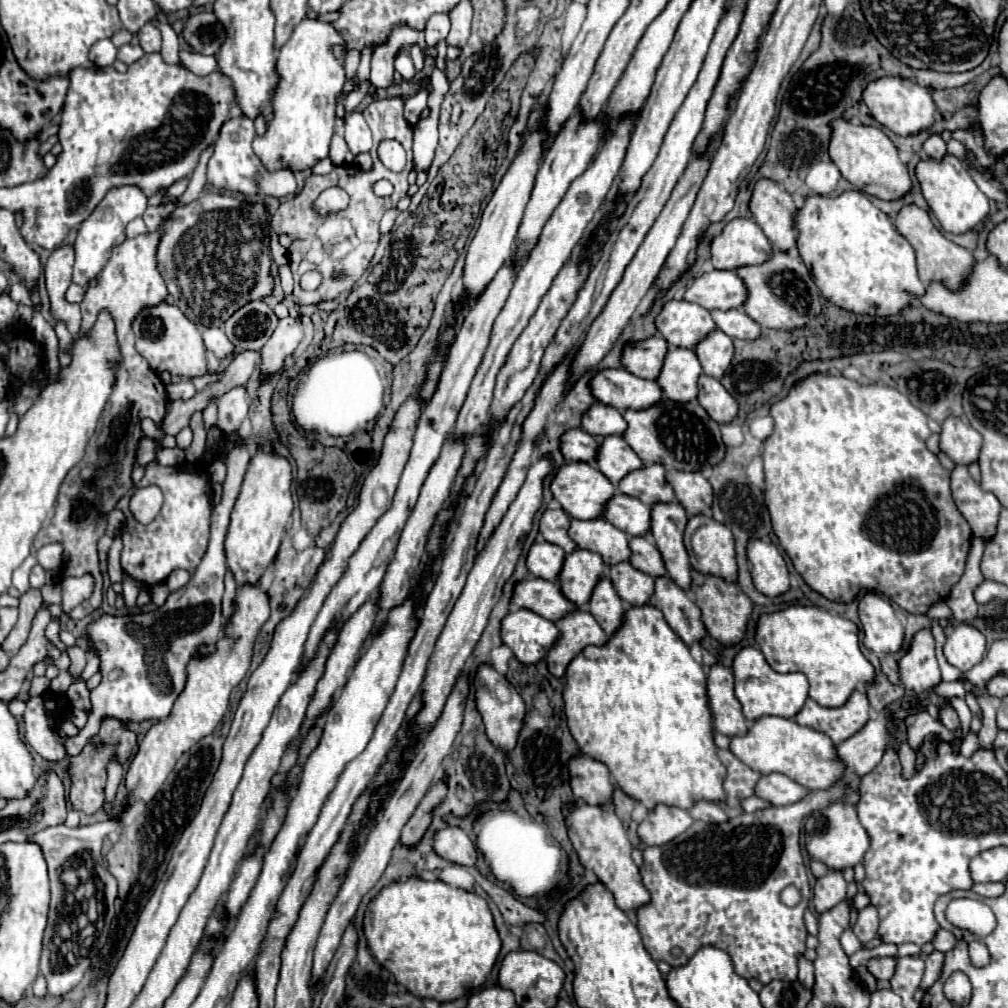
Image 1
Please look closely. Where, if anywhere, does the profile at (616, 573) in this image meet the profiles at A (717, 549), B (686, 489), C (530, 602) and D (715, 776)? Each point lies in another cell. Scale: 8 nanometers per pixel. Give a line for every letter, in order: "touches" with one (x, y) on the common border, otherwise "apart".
A: apart
B: apart
C: apart
D: touches (637, 605)

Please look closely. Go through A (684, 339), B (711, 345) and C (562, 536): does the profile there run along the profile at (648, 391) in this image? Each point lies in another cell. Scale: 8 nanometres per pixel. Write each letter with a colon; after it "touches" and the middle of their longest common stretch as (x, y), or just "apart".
A: apart
B: apart
C: apart

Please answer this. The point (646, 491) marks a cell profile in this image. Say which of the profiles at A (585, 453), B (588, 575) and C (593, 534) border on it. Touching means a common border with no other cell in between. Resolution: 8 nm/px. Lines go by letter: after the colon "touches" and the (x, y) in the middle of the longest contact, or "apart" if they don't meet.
A: apart
B: apart
C: apart

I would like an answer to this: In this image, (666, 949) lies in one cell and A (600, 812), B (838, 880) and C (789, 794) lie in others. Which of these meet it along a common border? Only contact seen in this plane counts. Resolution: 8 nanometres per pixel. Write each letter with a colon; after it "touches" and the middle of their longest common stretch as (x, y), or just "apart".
A: touches (645, 889)
B: touches (812, 894)
C: touches (790, 803)

